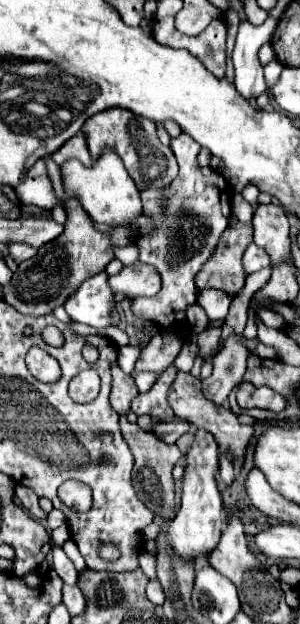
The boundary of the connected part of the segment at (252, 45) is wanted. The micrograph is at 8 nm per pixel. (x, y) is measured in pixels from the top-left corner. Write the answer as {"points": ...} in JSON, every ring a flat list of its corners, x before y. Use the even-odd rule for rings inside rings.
{"points":[[268,19,260,27,254,27,250,21,242,21,238,29,236,45,232,51,234,87,244,99,252,99,268,91,262,75,262,65,258,61,258,49,272,39,274,29,274,19]]}

